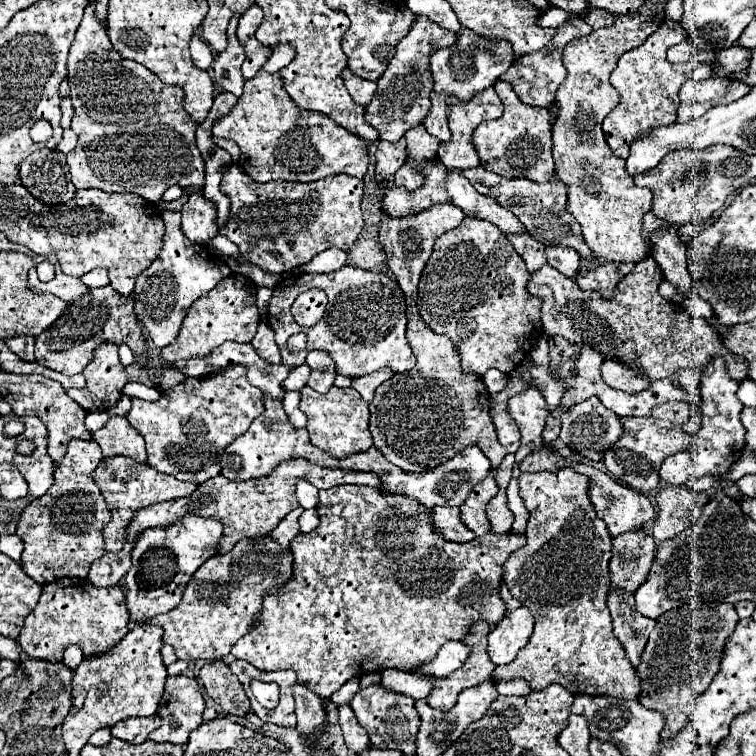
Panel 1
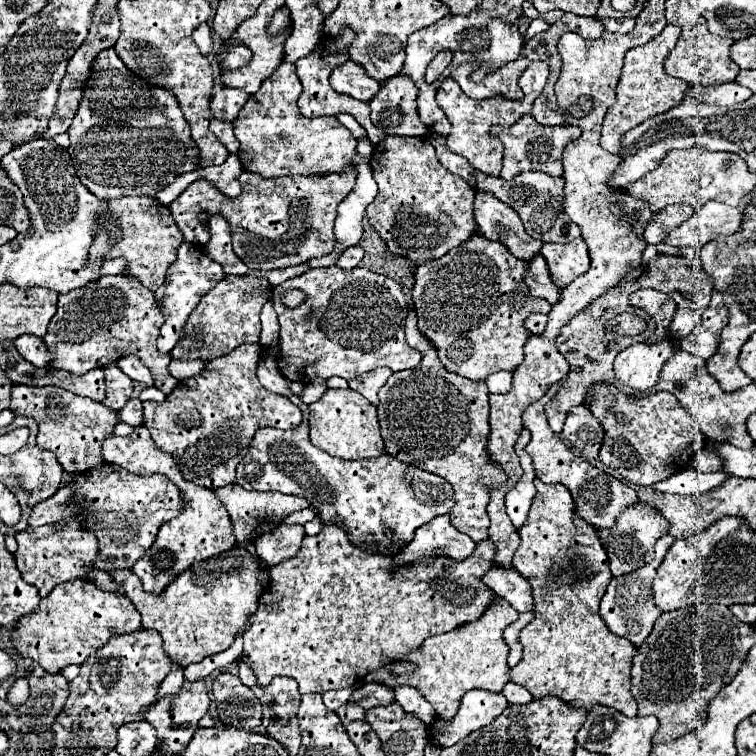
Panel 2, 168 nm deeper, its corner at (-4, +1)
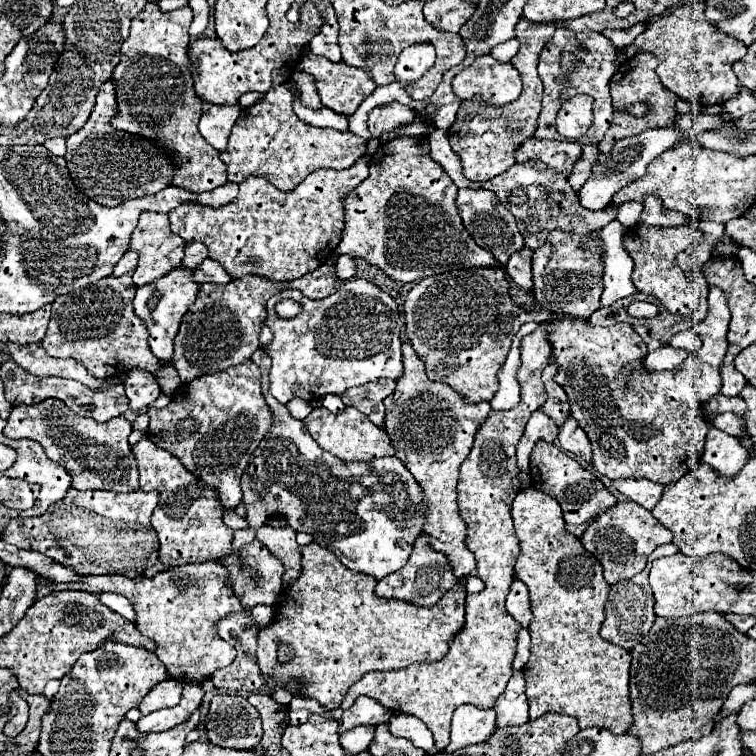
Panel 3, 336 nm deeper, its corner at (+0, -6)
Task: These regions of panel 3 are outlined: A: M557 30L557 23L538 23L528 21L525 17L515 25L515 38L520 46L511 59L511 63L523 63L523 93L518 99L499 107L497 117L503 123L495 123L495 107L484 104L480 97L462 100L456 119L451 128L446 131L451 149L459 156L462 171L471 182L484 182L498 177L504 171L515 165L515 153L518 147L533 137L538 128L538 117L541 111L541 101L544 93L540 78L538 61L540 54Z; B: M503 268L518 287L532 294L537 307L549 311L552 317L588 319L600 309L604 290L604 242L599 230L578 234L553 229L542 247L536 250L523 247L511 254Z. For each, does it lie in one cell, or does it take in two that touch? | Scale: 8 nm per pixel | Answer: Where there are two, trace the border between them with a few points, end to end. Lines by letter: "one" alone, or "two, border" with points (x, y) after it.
A: one
B: two, border (534, 250), (531, 255), (532, 293)

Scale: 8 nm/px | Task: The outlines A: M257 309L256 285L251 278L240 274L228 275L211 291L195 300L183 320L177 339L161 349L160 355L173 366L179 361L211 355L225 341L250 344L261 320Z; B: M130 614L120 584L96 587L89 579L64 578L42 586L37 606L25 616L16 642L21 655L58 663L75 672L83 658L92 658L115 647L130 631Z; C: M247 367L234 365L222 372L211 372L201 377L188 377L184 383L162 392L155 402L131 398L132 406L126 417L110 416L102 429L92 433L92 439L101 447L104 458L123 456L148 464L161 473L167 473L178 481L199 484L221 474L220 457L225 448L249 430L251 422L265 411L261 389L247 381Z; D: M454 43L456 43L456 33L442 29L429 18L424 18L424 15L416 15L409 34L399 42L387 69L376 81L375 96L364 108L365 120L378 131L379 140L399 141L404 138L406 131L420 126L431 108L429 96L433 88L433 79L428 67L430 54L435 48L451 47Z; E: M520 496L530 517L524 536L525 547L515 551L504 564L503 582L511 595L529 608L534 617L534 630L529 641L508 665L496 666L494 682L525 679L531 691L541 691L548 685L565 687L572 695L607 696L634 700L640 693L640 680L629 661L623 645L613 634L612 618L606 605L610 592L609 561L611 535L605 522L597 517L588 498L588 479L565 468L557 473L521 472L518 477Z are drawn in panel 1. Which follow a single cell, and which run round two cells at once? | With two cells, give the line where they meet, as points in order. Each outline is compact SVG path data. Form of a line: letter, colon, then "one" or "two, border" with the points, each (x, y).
A: one
B: two, border (84, 657), (75, 644), (70, 644), (63, 651), (62, 661)
C: two, border (126, 417), (126, 420), (138, 432), (145, 443), (148, 463)
D: one
E: one

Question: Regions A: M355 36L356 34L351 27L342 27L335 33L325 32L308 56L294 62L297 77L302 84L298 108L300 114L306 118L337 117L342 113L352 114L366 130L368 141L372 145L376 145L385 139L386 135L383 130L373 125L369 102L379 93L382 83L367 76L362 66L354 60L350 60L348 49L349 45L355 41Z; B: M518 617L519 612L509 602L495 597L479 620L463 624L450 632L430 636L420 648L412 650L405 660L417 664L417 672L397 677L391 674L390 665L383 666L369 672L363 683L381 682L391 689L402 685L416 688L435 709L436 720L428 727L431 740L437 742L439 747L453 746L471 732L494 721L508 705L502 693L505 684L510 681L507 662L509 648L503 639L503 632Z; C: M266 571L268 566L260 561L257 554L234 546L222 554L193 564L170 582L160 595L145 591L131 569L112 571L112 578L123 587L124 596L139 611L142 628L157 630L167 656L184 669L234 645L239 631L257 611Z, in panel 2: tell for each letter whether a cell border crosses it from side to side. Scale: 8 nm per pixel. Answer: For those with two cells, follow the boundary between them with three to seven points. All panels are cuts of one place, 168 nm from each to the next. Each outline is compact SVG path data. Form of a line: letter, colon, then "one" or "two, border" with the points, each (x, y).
A: two, border (349, 59), (331, 72), (329, 83), (336, 92), (368, 103)
B: two, border (501, 692), (471, 688), (461, 697), (457, 711), (449, 719), (436, 717)
C: one

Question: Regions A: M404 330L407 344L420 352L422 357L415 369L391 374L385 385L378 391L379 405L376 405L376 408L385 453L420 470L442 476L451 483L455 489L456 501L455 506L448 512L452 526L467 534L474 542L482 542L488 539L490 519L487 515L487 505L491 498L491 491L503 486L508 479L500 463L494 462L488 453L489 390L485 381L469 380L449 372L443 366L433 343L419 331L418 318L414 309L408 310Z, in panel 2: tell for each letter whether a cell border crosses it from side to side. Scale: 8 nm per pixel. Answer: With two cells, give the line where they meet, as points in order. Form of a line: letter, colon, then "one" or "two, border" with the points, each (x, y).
A: one

